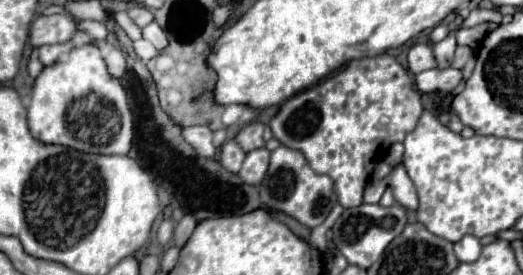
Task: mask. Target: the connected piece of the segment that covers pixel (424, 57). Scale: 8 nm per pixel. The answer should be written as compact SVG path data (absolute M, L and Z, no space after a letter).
M414 44L408 52L408 66L414 74L418 74L426 68L434 68L436 60L432 56L432 48L426 44Z

